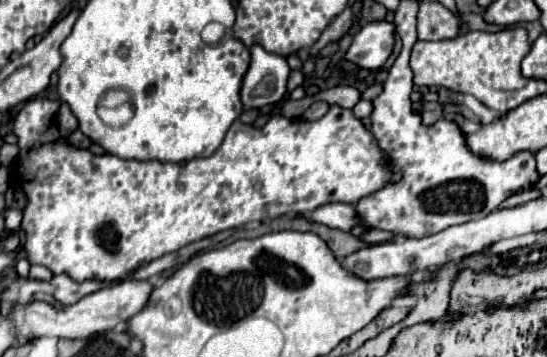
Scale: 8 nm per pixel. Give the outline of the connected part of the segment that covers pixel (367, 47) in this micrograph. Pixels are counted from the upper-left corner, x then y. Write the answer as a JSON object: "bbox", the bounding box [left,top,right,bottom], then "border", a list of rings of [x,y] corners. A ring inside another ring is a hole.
{"bbox":[344,22,396,70],"border":[[[368,22],[362,30],[354,36],[344,60],[354,62],[366,70],[380,70],[390,54],[394,52],[396,44],[396,28],[394,22]]]}

